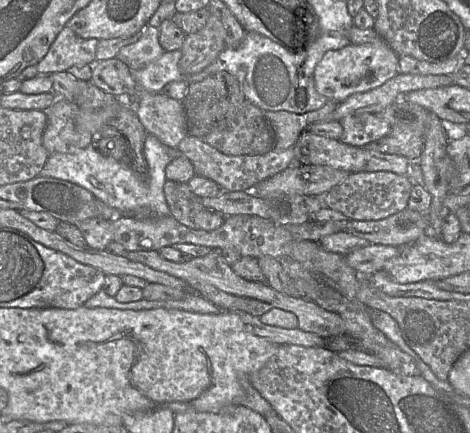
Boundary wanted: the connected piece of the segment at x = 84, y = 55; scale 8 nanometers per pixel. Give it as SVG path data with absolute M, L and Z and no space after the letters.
M64 27L50 46L47 54L36 65L40 75L67 72L72 66L82 67L96 63L95 54L99 40L83 39Z

